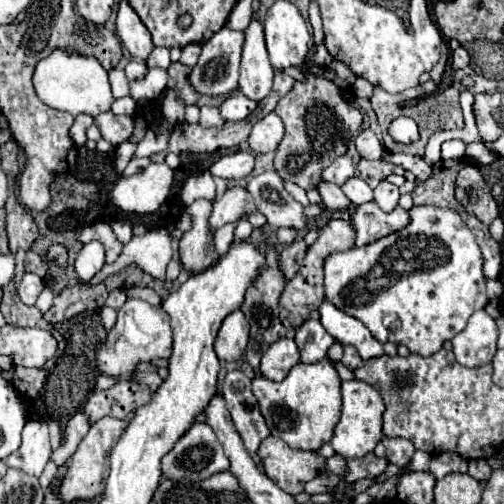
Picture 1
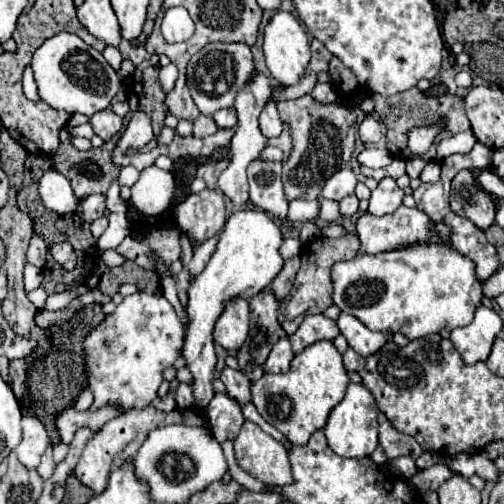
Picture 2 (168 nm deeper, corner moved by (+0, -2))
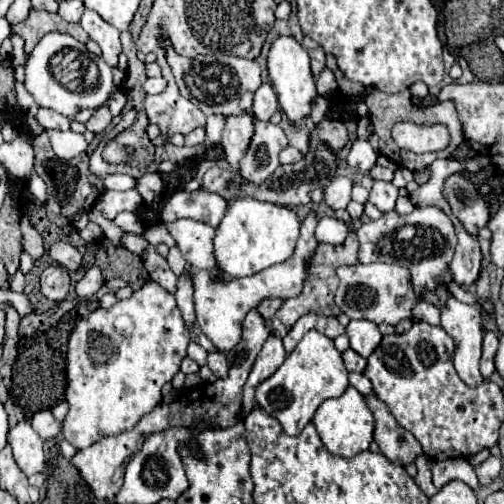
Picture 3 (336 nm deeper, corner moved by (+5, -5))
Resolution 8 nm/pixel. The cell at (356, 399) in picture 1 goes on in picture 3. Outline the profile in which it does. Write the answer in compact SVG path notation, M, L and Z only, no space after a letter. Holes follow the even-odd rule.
M347 387L347 391L341 397L325 399L319 409L315 411L313 425L317 427L317 433L321 441L325 443L327 451L341 457L355 457L357 453L363 453L369 443L373 441L373 415L369 407L365 405L363 395L355 387Z

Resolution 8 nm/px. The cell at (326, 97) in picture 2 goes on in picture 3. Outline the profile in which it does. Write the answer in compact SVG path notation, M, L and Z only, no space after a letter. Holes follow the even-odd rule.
M317 97L315 105L313 105L313 111L311 111L313 113L311 119L313 119L315 125L318 125L319 121L325 117L325 111L327 111L327 101L323 97Z

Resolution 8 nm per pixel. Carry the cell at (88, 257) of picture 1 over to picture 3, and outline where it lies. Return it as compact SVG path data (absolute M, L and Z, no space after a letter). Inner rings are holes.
M137 189L129 191L103 191L101 197L97 199L97 209L107 217L115 219L117 213L121 211L135 211L143 203L141 193Z

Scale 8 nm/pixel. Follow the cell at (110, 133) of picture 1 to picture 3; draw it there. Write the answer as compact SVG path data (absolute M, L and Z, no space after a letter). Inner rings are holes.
M101 105L99 109L95 109L91 119L85 123L85 127L93 133L101 133L111 123L111 119L113 119L113 115L109 115L109 109L105 105Z

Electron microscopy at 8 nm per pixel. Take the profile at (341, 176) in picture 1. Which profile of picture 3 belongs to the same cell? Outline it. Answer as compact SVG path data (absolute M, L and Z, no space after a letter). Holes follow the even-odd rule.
M335 177L327 187L325 187L325 203L331 209L345 209L351 201L351 179L347 177Z

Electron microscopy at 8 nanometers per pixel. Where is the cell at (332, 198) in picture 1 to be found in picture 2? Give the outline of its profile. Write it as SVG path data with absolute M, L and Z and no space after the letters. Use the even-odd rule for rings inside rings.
M354 194L342 198L338 204L340 204L340 214L342 216L354 216L358 212L358 198Z

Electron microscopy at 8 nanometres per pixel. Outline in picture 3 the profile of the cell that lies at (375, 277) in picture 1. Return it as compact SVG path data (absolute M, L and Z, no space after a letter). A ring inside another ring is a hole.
M357 263L357 265L347 265L347 267L339 267L337 275L341 279L337 295L335 295L335 303L337 307L349 315L351 319L371 319L377 325L381 323L391 323L397 325L401 319L409 317L411 319L411 309L419 299L425 299L429 303L435 305L443 305L447 301L449 289L447 287L439 287L437 291L431 293L415 293L411 287L411 277L409 271L405 271L405 267L399 265L387 265L387 263Z

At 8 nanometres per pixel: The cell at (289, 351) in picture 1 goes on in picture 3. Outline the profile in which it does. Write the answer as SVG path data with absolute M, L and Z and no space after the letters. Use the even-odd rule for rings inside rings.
M269 335L269 339L265 341L265 345L263 345L263 349L261 349L251 373L249 373L249 379L245 381L245 387L243 387L243 411L245 411L245 415L251 413L251 409L255 405L255 387L261 381L265 381L267 377L271 377L277 371L277 367L285 361L285 357L287 357L287 353L283 349L281 339L275 335Z

